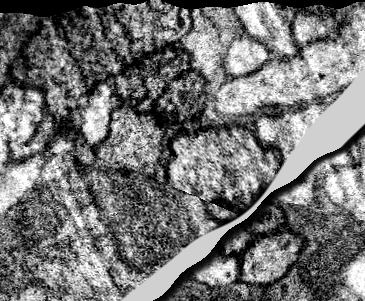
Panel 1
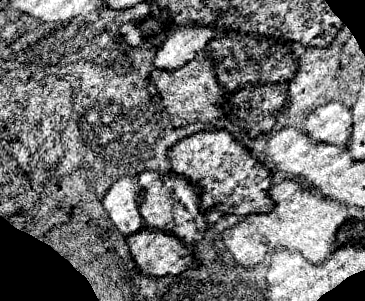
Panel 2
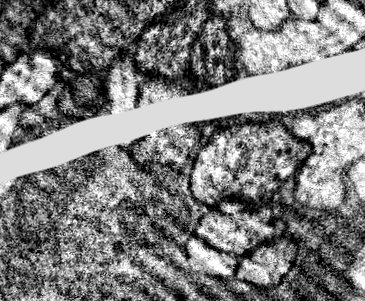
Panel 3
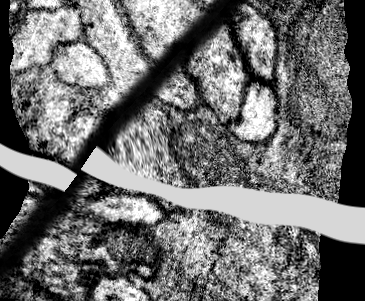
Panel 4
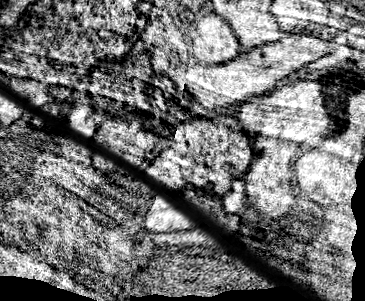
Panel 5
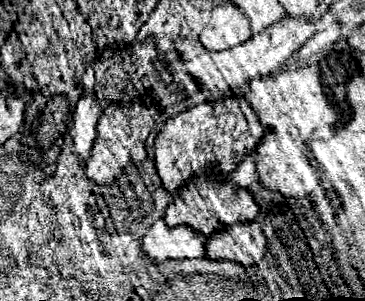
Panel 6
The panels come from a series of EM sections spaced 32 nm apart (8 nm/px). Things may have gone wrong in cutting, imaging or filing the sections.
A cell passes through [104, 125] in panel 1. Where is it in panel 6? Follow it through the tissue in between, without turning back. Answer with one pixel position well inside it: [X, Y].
[86, 114]

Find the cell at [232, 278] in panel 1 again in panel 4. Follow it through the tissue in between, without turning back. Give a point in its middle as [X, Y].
[257, 125]

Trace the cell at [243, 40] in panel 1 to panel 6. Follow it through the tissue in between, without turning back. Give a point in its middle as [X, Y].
[228, 30]

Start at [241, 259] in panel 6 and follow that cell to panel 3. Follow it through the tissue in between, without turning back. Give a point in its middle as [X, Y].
[267, 266]

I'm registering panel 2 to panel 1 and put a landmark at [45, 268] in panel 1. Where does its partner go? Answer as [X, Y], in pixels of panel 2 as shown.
[27, 82]

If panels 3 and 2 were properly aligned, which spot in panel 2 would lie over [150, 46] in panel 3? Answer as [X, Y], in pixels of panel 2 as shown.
[224, 47]

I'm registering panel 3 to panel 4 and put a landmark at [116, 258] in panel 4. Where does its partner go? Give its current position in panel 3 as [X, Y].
[71, 80]

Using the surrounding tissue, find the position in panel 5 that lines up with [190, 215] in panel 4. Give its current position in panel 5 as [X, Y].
[95, 162]

